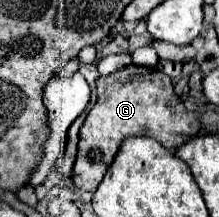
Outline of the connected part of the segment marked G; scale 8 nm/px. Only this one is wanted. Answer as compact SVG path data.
M128 65L112 75L98 77L96 91L98 101L80 127L78 155L72 169L72 181L78 189L96 191L106 169L116 157L122 139L128 135L154 137L166 149L178 149L190 137L200 133L200 121L196 113L184 109L182 101L174 93L170 77L154 67Z

